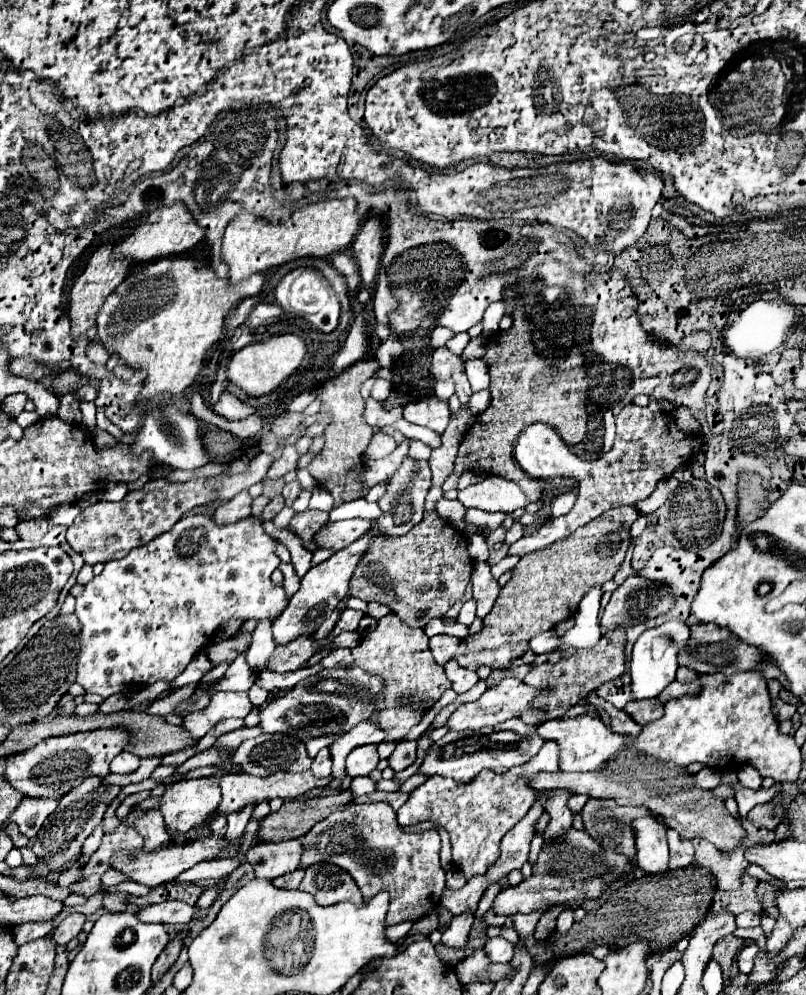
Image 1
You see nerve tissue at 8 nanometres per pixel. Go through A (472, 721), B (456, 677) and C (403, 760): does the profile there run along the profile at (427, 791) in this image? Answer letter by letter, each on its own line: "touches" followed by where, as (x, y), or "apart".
A: apart
B: apart
C: apart

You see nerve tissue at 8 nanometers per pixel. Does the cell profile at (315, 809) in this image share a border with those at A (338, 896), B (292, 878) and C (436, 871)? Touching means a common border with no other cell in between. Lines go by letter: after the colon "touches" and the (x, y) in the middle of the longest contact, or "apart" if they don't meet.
A: apart
B: apart
C: touches (320, 820)

